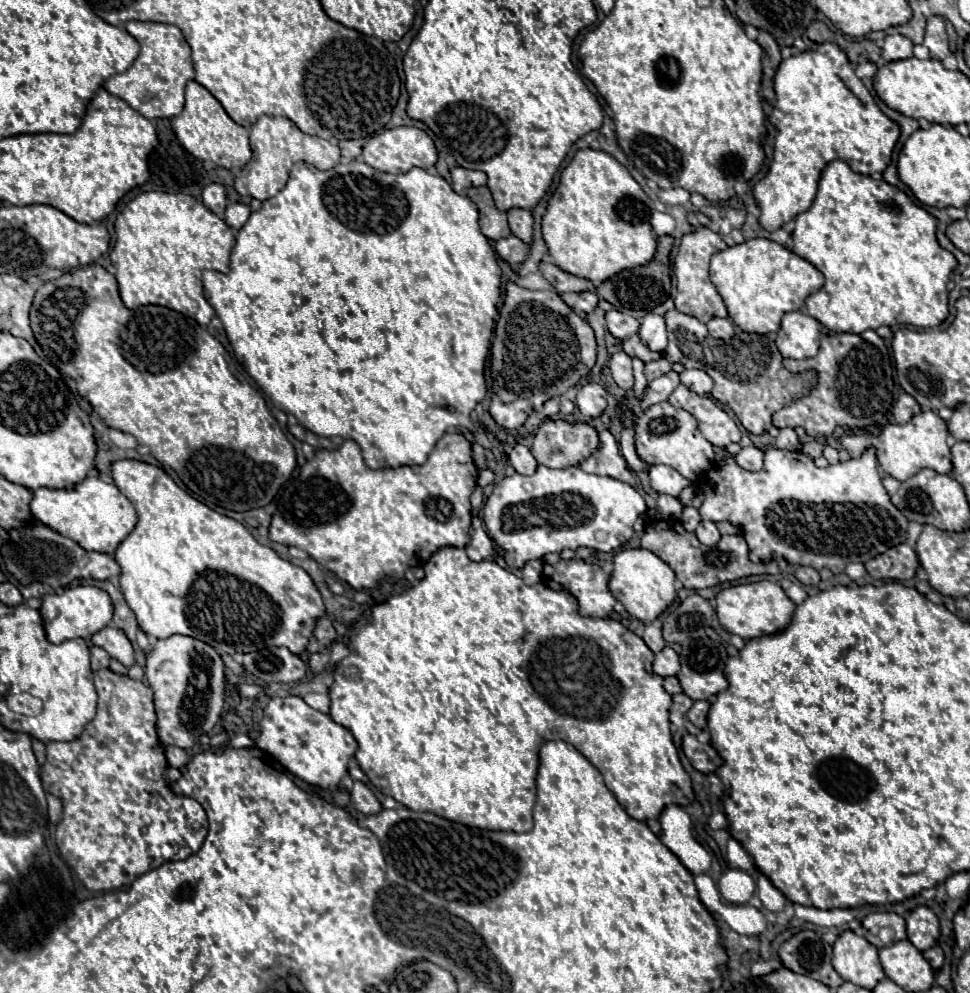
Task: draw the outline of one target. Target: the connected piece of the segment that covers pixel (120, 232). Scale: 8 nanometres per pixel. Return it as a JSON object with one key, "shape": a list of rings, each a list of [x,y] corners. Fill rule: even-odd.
{"shape":[[[142,191],[118,213],[116,243],[110,251],[124,305],[128,309],[162,305],[206,327],[214,317],[214,309],[204,299],[202,271],[214,269],[226,273],[234,241],[234,229],[194,197],[184,193]]]}

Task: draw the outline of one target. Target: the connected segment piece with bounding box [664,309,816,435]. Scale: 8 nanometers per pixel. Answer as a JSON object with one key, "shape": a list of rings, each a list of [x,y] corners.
{"shape":[[[678,309],[666,311],[664,319],[668,327],[668,347],[664,357],[672,363],[682,363],[686,369],[706,371],[714,379],[712,397],[732,407],[746,431],[754,435],[768,431],[768,427],[772,427],[770,415],[788,405],[792,399],[806,395],[816,381],[812,371],[794,375],[782,367],[782,355],[774,345],[774,335],[752,335],[736,331],[728,343],[722,343],[708,337],[704,323],[700,323],[696,317],[680,313]]]}

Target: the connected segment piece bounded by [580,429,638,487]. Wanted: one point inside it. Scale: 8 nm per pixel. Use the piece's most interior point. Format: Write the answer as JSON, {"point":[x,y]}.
{"point":[606,460]}

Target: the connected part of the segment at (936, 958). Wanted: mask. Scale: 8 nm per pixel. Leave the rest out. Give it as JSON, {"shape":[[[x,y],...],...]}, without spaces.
{"shape":[[[938,945],[926,949],[922,955],[924,955],[924,959],[926,959],[934,969],[940,969],[942,963],[944,963],[944,953],[942,953],[942,949],[940,949]]]}

